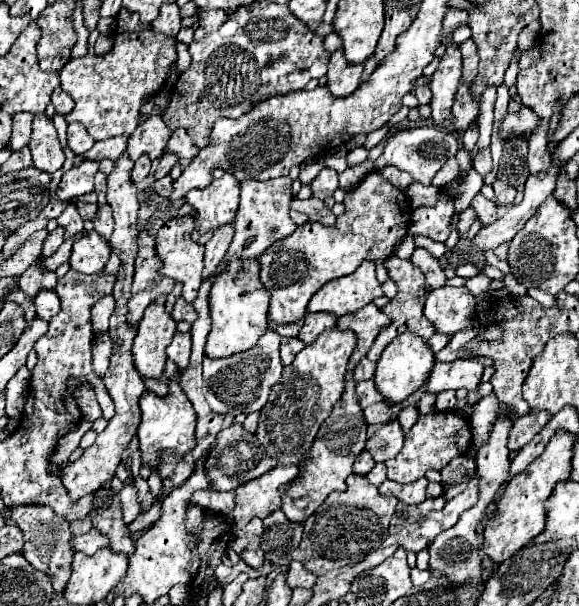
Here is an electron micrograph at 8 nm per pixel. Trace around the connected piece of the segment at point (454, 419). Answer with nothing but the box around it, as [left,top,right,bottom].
[386,412,472,482]

